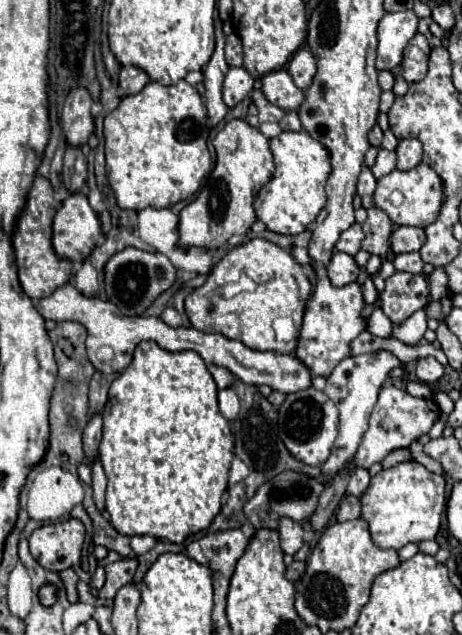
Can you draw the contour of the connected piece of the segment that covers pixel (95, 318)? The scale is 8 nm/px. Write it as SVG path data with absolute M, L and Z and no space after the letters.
M71 283L61 285L51 295L37 301L37 311L51 321L77 321L81 323L89 333L89 361L99 369L101 373L119 373L133 361L135 345L151 339L161 349L167 351L195 351L203 357L205 363L213 363L219 367L225 367L235 377L239 377L247 385L269 385L275 391L281 393L295 393L311 387L311 371L303 361L299 361L293 355L281 355L275 351L253 351L245 347L241 341L231 341L223 337L221 333L203 333L193 327L169 327L159 317L127 317L123 315L115 303L103 301L103 299L89 299L83 293L79 293Z

